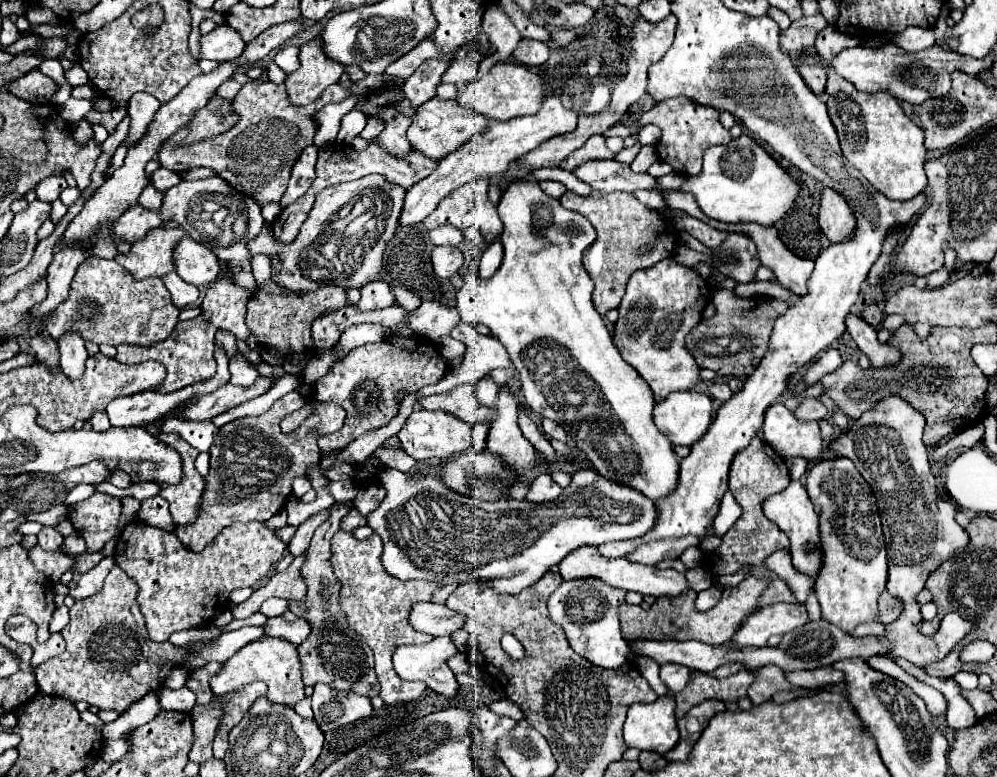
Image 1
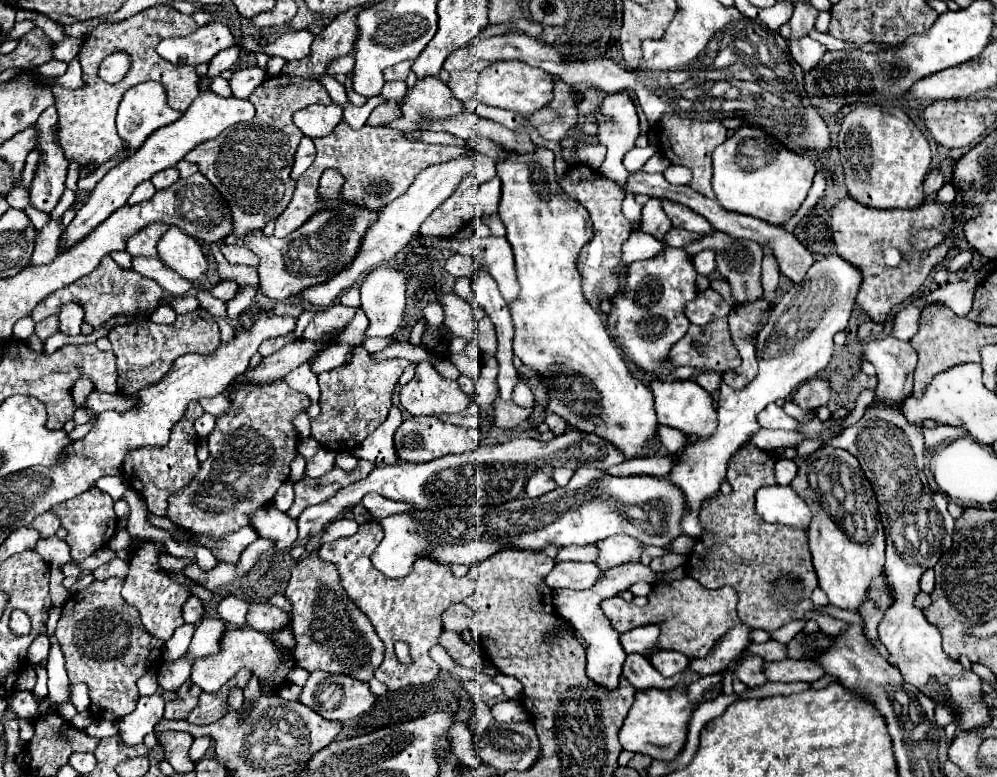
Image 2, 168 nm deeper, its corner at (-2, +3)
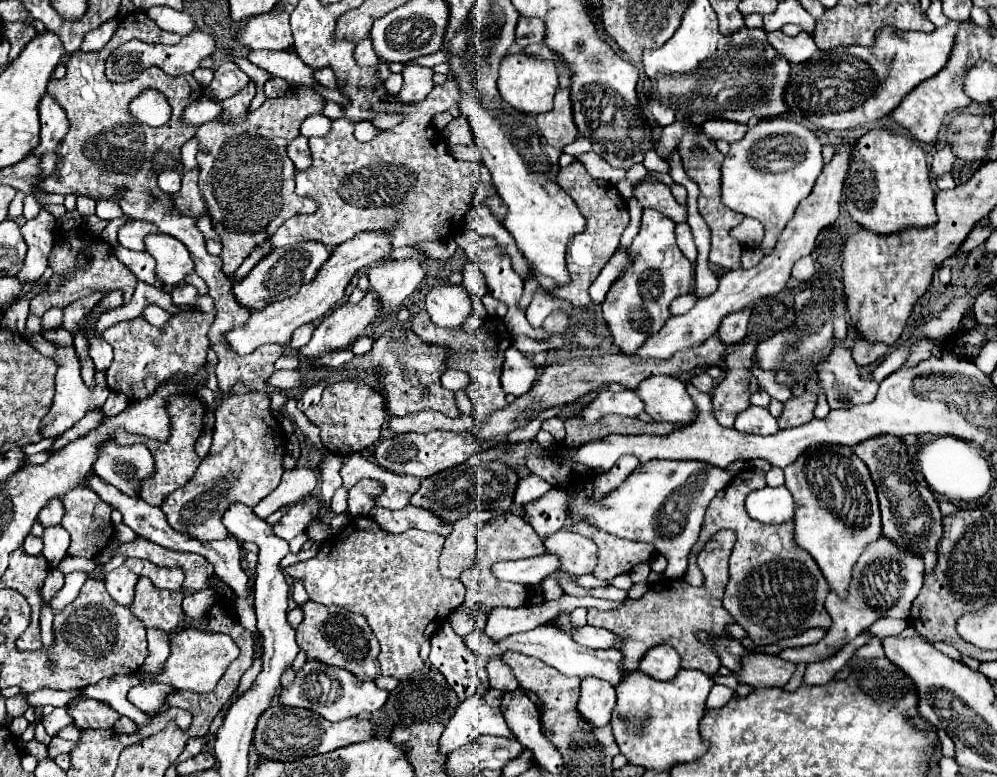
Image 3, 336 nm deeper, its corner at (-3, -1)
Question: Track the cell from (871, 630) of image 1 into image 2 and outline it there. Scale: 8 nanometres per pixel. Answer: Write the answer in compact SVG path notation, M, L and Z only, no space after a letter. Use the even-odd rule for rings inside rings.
M751 444L743 446L731 458L727 480L733 490L729 496L715 494L715 500L707 500L705 510L709 510L709 516L703 516L701 508L699 522L703 524L703 536L695 540L695 550L689 554L687 576L695 578L705 588L733 586L739 594L739 618L751 628L773 632L791 620L815 620L827 636L837 636L845 630L845 622L817 612L811 602L811 592L817 588L817 576L805 532L783 524L763 522L755 512L755 492L761 486L777 484L773 470L775 458Z

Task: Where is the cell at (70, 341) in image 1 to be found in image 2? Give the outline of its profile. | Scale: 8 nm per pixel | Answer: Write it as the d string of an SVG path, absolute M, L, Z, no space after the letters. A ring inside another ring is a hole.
M65 304L63 310L59 312L61 320L61 332L63 334L81 334L81 324L83 324L83 306L81 304Z

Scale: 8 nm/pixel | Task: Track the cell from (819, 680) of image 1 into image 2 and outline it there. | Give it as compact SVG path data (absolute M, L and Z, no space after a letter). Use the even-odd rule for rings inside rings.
M811 660L767 662L767 668L763 670L771 682L815 682L825 674L823 668Z

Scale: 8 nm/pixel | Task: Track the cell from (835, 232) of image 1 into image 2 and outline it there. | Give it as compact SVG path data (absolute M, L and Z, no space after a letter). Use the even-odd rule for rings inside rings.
M851 198L841 200L831 212L831 228L833 240L837 244L839 256L849 264L855 264L863 274L861 288L857 292L857 304L861 310L871 318L871 322L885 324L893 306L905 302L913 296L929 276L929 272L941 264L947 252L953 246L955 226L945 230L943 222L947 216L953 216L955 224L961 220L963 224L975 218L981 210L979 208L963 208L959 206L945 206L937 200L925 202L921 208L915 210L877 210L865 208ZM897 248L901 252L901 264L887 266L885 264L885 250Z

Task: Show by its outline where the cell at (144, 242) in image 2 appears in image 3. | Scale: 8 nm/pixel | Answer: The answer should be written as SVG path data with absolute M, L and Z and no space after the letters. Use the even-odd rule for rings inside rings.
M130 220L128 224L124 224L120 228L118 242L128 250L144 250L144 238L150 234L156 234L156 232L158 232L158 228L154 224Z

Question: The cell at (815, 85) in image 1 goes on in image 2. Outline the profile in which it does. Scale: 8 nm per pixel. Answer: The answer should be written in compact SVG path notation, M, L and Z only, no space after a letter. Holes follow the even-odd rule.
M803 36L799 40L789 40L789 52L803 70L811 70L819 64L819 60L827 52L827 48L815 40L811 40L809 36Z

